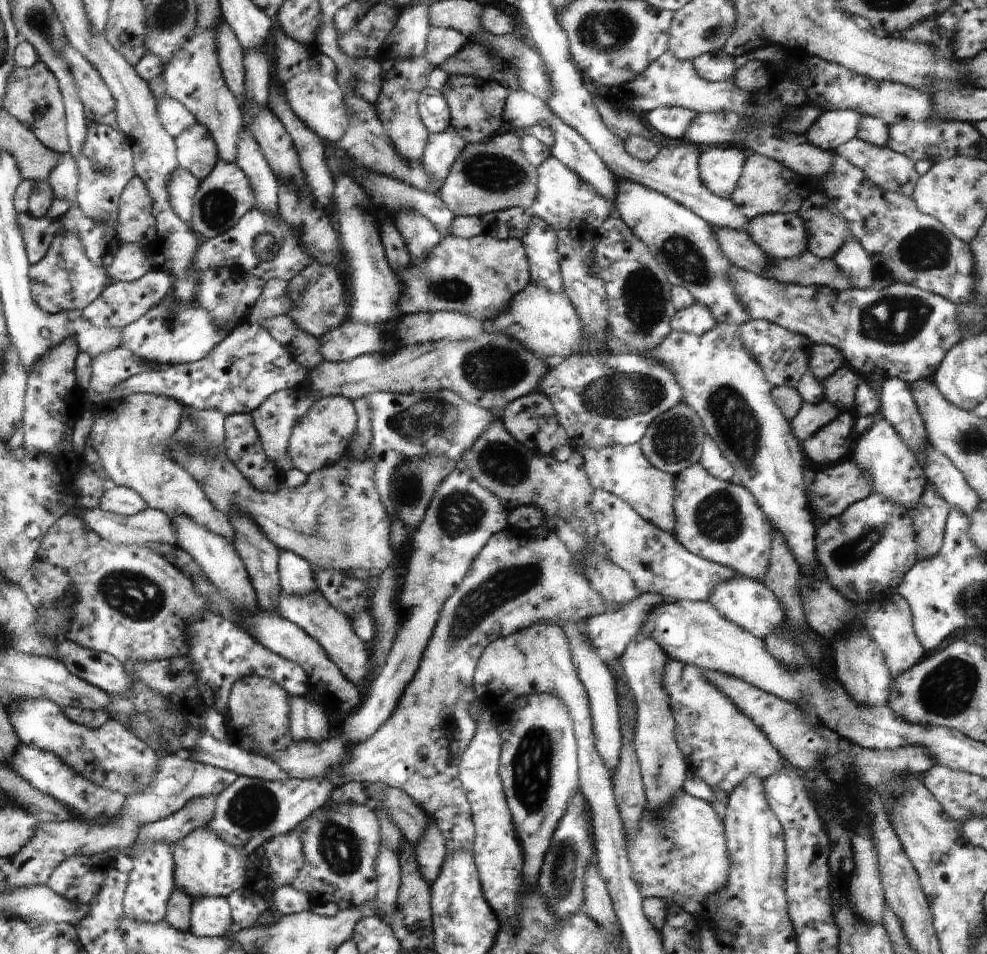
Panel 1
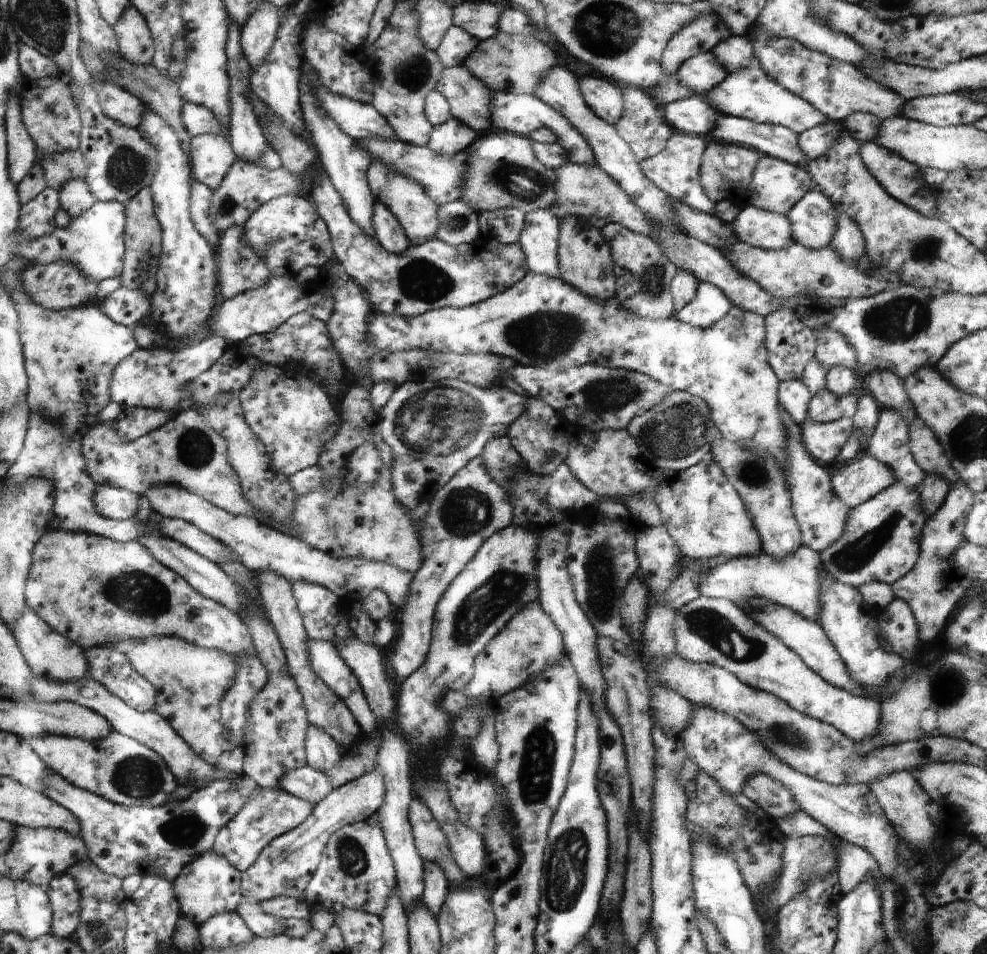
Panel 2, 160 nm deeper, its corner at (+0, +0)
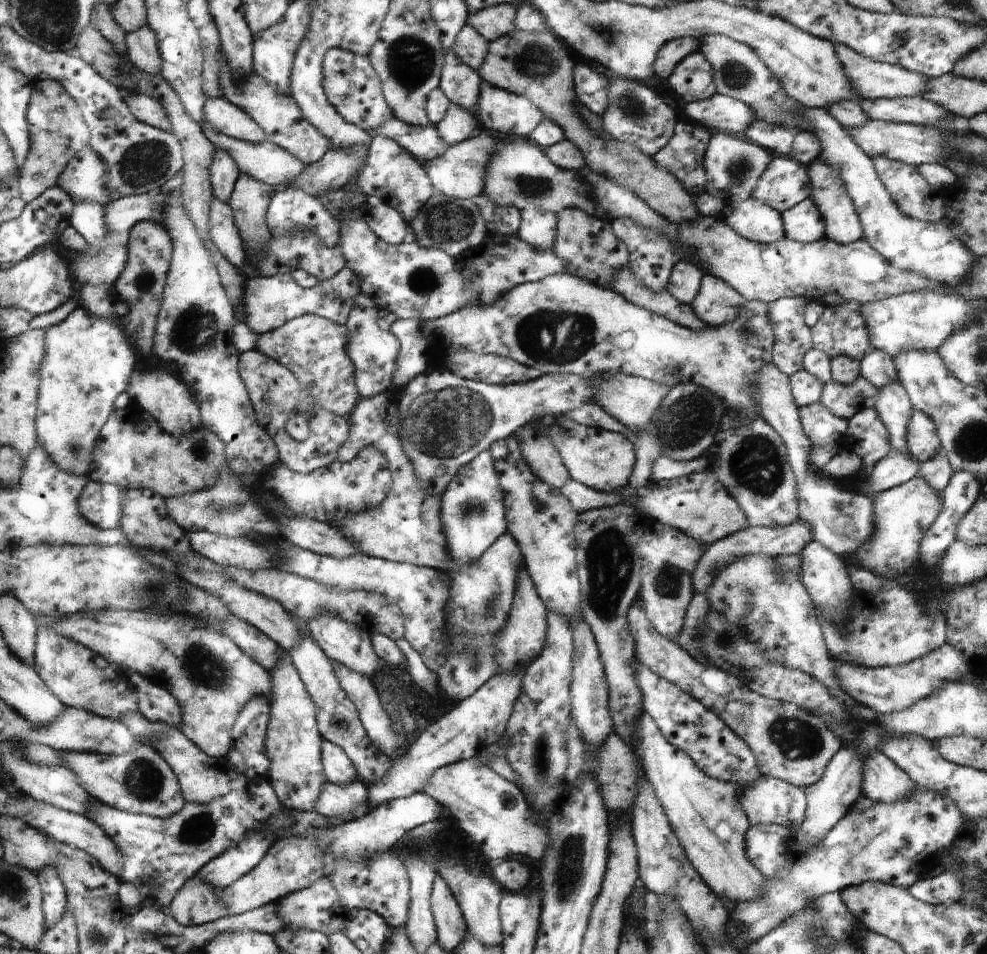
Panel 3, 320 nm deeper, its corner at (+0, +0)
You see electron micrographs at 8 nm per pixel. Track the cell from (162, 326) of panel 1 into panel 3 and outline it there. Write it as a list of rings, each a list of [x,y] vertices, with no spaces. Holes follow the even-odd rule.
[[[349,266],[338,272],[332,279],[318,281],[314,286],[302,287],[291,274],[276,274],[276,278],[250,278],[246,282],[246,324],[255,333],[270,332],[285,325],[289,320],[302,315],[326,317],[335,324],[344,324],[349,318],[350,308],[361,292],[362,281]]]

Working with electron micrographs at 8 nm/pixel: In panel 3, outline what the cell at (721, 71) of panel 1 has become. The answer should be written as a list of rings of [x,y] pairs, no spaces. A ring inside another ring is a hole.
[[[698,50],[681,60],[676,70],[669,76],[668,84],[678,96],[682,96],[689,103],[710,98],[716,93],[714,79],[713,65]]]

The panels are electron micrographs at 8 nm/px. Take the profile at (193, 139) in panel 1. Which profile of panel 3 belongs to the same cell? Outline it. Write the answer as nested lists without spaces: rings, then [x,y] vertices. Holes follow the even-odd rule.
[[[218,151],[209,171],[212,177],[213,195],[219,201],[228,203],[241,174],[236,161],[227,152]]]

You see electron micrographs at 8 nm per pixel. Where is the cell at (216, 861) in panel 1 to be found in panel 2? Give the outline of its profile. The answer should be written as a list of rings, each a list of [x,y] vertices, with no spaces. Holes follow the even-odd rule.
[[[214,852],[202,854],[190,864],[190,868],[186,866],[173,882],[173,892],[179,900],[182,914],[202,924],[214,914],[236,913],[243,897],[240,876],[241,872],[232,868],[220,855],[216,856]]]

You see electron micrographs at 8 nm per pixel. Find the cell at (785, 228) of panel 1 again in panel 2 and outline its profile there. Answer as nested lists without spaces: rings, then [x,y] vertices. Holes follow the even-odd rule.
[[[754,205],[739,211],[730,223],[736,240],[766,250],[780,250],[794,243],[789,217]]]

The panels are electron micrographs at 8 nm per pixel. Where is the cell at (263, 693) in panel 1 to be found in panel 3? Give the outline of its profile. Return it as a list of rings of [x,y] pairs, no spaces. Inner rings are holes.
[[[279,648],[278,664],[268,672],[273,677],[273,691],[268,701],[270,720],[265,740],[269,758],[268,782],[286,810],[316,811],[315,804],[328,782],[321,755],[325,740],[317,727],[316,706],[288,652]]]

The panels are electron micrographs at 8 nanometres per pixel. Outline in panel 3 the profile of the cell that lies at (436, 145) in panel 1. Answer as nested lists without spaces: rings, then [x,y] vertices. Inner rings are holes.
[[[452,102],[445,118],[435,125],[441,139],[449,146],[470,138],[476,126],[478,126],[478,120],[474,114]]]

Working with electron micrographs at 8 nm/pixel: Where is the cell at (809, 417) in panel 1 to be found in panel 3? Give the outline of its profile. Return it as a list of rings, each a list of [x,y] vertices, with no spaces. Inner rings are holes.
[[[858,375],[854,382],[847,385],[840,384],[831,378],[823,386],[820,401],[832,414],[849,419],[862,409],[874,407],[878,391],[862,375]]]

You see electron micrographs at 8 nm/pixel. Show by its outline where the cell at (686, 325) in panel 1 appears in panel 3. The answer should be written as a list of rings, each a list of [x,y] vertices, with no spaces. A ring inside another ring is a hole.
[[[705,273],[701,288],[692,302],[693,311],[710,327],[732,322],[746,306],[747,300],[737,290]]]

